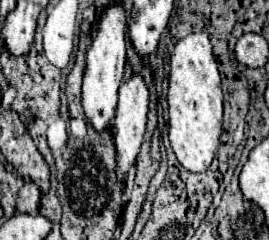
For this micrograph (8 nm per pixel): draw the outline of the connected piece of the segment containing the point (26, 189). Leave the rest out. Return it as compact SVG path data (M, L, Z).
M25 182L25 186L19 190L19 196L17 196L17 212L37 214L39 200L41 200L39 188L33 182Z

